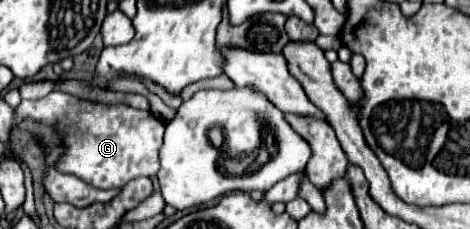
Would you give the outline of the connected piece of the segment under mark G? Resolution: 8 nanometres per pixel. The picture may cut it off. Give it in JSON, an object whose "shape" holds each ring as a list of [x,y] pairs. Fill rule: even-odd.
{"shape":[[[53,90],[41,100],[23,100],[17,108],[17,116],[31,116],[39,122],[57,124],[65,146],[65,154],[59,158],[57,168],[67,174],[77,174],[95,188],[123,188],[129,180],[139,176],[155,176],[159,170],[159,148],[163,144],[165,124],[151,112],[135,110],[123,104],[107,106],[81,102],[71,94]]]}

